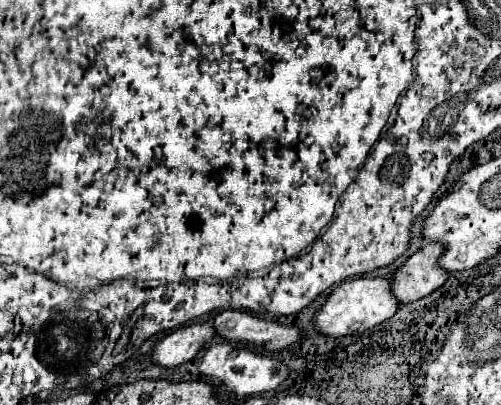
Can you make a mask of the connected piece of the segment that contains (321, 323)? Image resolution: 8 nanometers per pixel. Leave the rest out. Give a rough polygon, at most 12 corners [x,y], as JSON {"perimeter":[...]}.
{"perimeter":[[390,278],[342,282],[316,316],[324,336],[348,336],[392,318]]}

